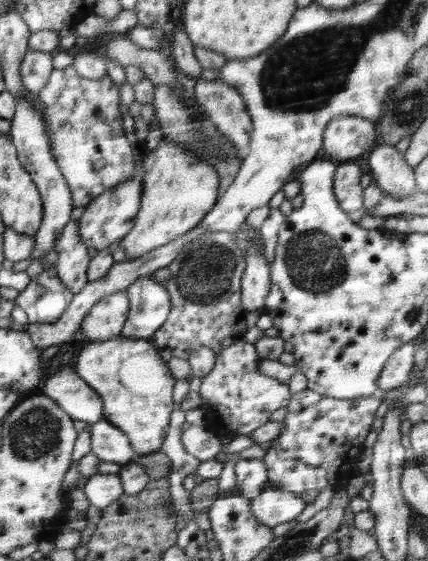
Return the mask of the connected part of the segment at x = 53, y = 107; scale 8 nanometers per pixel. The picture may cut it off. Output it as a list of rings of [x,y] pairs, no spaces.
[[[68,66],[64,70],[52,71],[46,87],[38,93],[42,102],[42,114],[45,121],[48,144],[58,163],[62,176],[69,184],[72,206],[84,207],[100,197],[100,194],[115,189],[116,185],[127,181],[134,172],[134,158],[128,144],[126,134],[122,136],[122,114],[120,114],[120,90],[110,80],[109,76],[91,80],[83,78],[74,67]]]

